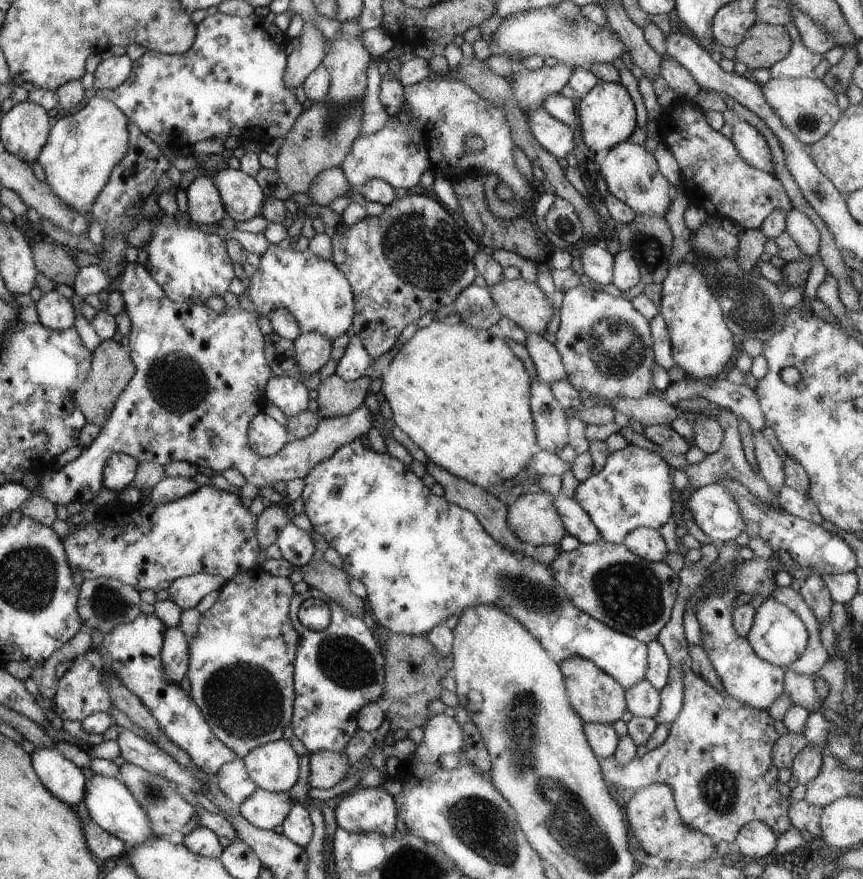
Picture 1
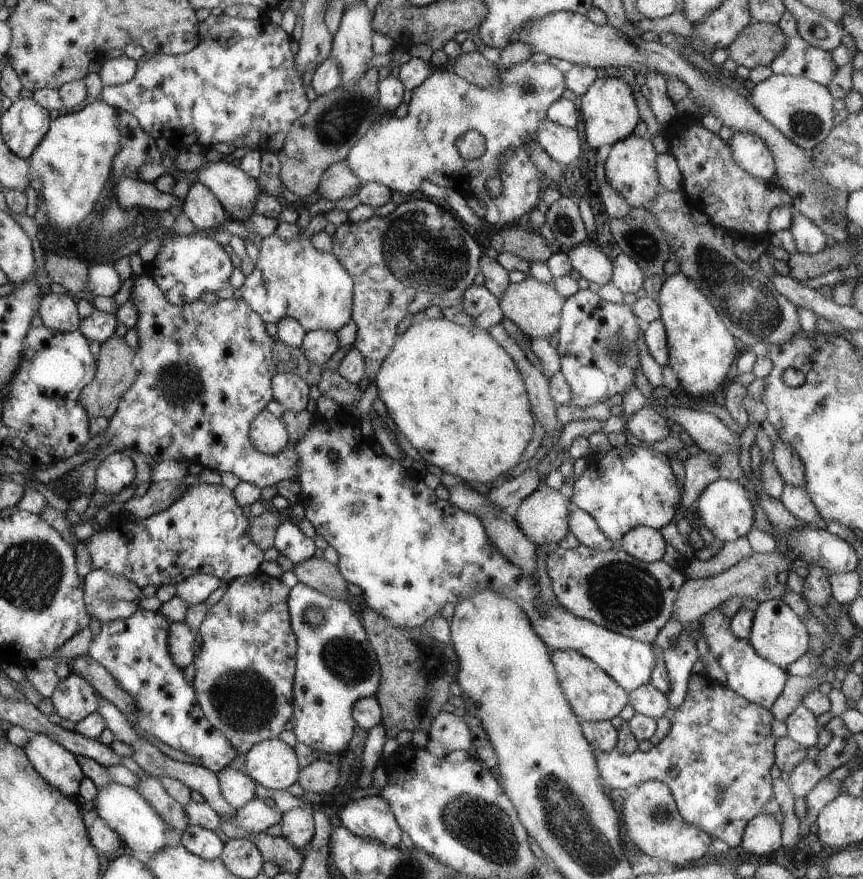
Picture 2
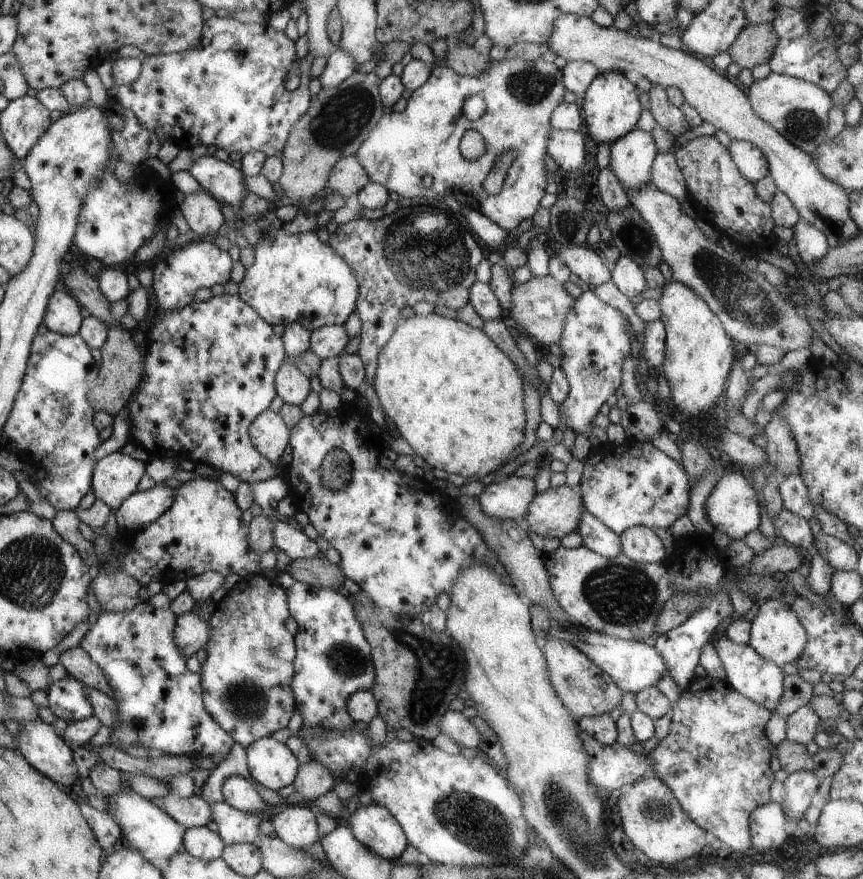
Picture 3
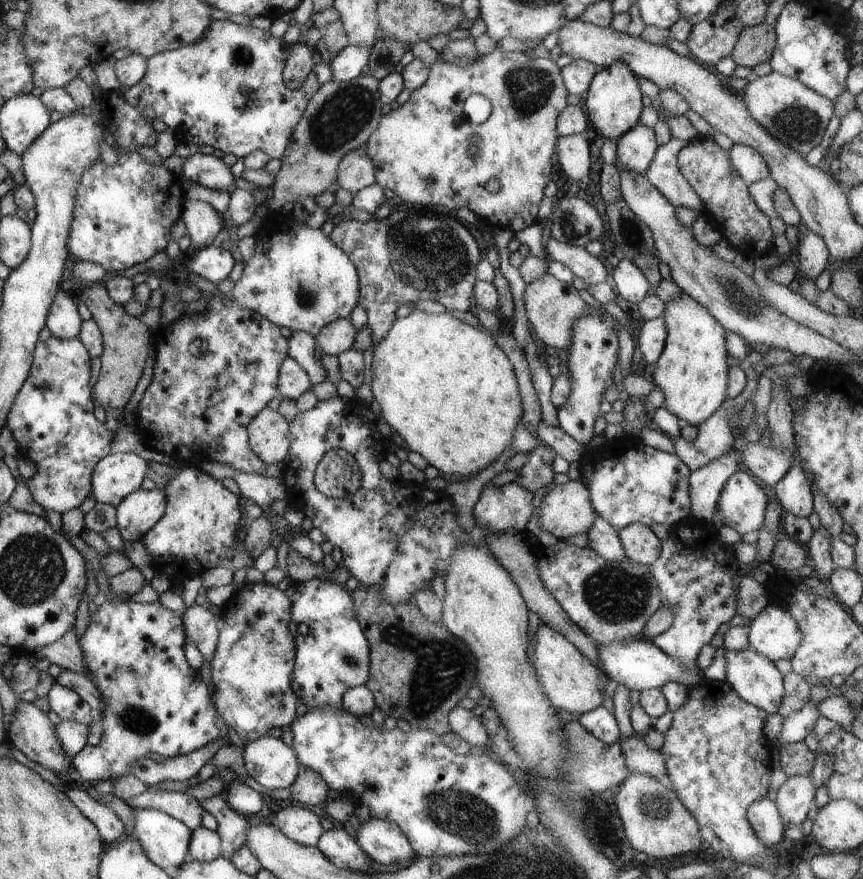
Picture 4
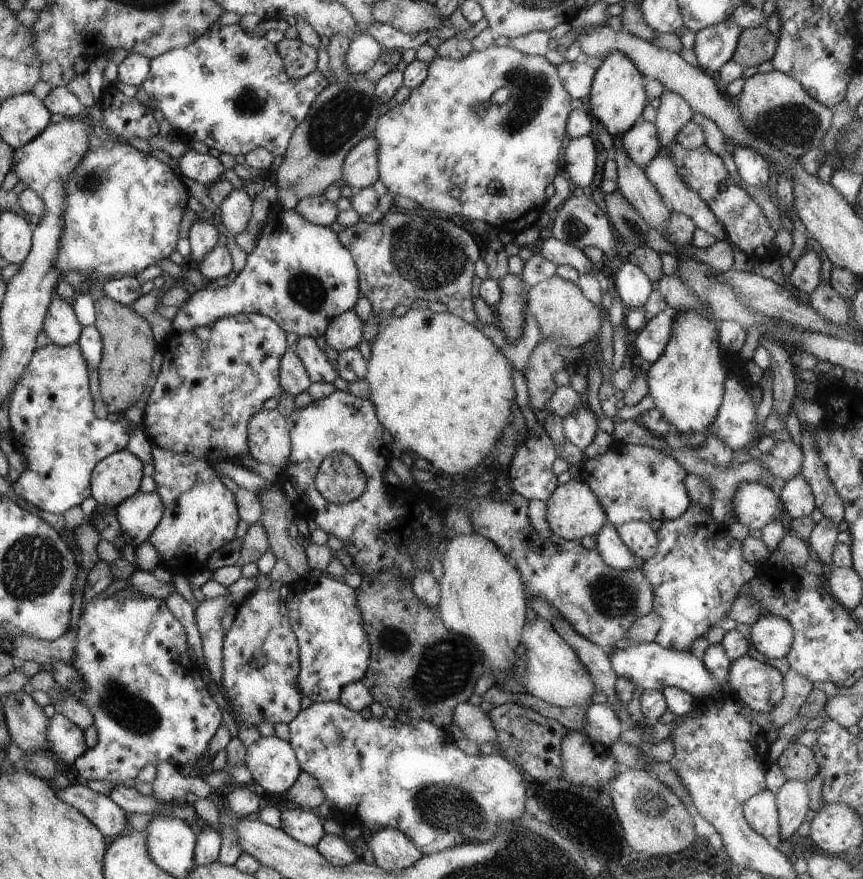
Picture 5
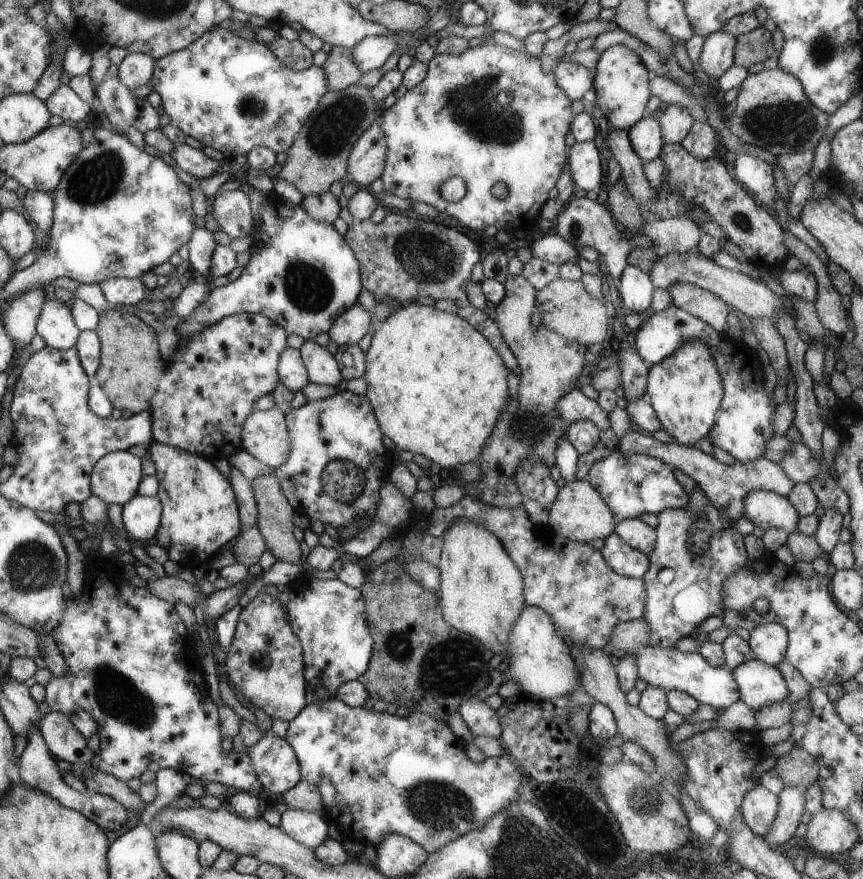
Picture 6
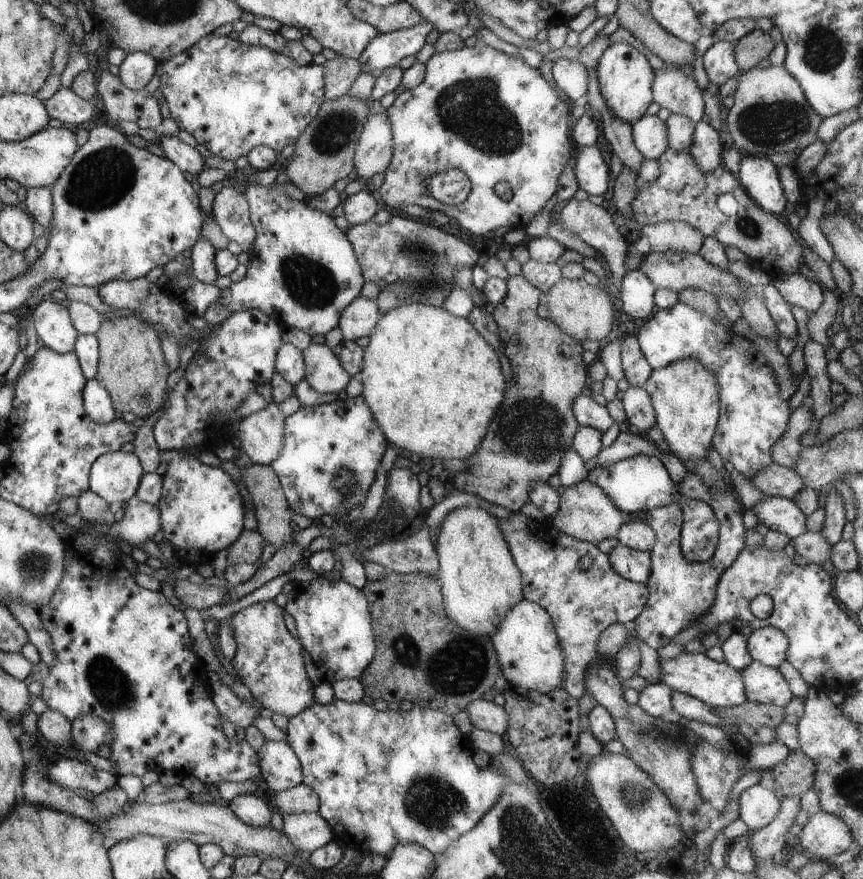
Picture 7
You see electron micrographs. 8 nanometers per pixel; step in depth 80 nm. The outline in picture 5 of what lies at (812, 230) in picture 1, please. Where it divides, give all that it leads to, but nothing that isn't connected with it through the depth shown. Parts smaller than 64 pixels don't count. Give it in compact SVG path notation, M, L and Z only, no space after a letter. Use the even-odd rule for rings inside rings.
M805 248L800 259L795 262L792 274L787 282L806 294L812 295L821 282L822 258L814 248Z

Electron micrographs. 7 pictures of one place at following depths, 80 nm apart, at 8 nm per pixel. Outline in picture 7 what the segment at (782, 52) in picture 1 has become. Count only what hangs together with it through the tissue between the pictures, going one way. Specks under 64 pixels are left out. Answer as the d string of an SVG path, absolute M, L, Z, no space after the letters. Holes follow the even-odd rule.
M755 28L735 43L735 61L742 71L756 67L761 60L768 59L776 43L770 33Z

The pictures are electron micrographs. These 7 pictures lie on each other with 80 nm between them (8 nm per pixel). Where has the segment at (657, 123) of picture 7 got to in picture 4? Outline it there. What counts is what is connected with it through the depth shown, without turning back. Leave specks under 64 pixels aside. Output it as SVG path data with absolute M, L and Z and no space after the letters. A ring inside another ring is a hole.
M634 125L617 138L616 166L644 175L654 158L659 144L652 128Z

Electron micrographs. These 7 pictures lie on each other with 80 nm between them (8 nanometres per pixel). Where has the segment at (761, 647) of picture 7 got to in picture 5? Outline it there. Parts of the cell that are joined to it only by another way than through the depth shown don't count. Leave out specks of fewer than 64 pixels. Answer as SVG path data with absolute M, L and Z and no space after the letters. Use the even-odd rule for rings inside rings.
M762 614L750 630L750 642L754 653L770 659L786 657L792 648L793 639L794 630L790 622L774 614Z

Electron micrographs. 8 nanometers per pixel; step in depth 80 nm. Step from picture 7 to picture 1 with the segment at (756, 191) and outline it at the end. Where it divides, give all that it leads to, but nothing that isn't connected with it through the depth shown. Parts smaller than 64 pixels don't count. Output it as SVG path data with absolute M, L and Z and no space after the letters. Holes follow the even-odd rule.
M746 120L733 122L732 142L738 154L757 169L772 173L772 153L764 135Z

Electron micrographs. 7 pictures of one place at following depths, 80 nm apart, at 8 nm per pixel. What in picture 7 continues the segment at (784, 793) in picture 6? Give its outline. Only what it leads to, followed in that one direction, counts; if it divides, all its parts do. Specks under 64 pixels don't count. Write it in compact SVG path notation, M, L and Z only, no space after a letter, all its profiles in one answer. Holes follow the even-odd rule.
M783 796L780 806L778 814L768 826L749 834L751 854L756 861L780 858L782 848L787 848L793 841L788 830L792 828L798 810L801 809L799 800L793 796Z

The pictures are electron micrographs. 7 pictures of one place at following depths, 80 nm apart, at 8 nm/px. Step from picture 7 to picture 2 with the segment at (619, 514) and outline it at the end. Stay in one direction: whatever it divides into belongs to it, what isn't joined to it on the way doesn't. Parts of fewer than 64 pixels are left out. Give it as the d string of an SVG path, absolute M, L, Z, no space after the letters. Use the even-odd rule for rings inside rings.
M540 486L512 511L518 528L537 546L559 543L569 529L569 514L577 506L559 491Z

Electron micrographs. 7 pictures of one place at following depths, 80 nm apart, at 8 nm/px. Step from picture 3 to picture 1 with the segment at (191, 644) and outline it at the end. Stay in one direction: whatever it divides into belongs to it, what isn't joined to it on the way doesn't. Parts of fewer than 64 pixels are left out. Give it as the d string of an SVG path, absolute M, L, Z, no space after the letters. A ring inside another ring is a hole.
M179 626L165 632L162 660L169 680L180 684L189 670L189 643Z

